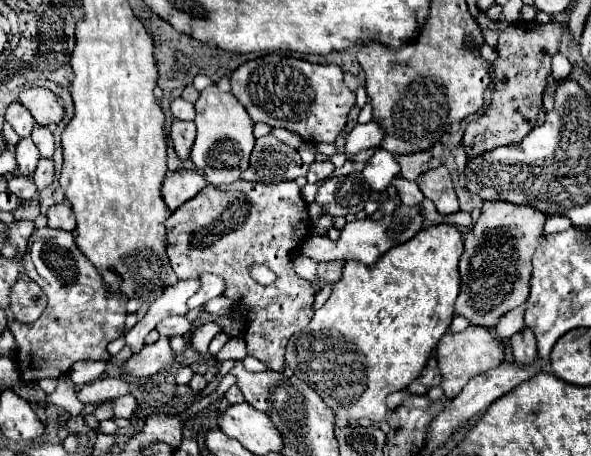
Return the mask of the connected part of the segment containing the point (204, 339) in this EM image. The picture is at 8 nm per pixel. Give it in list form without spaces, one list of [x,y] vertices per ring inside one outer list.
[[[209,321],[201,327],[197,327],[193,333],[193,339],[191,339],[191,347],[197,349],[199,353],[207,353],[207,347],[217,333],[221,333],[221,325],[217,321]]]

